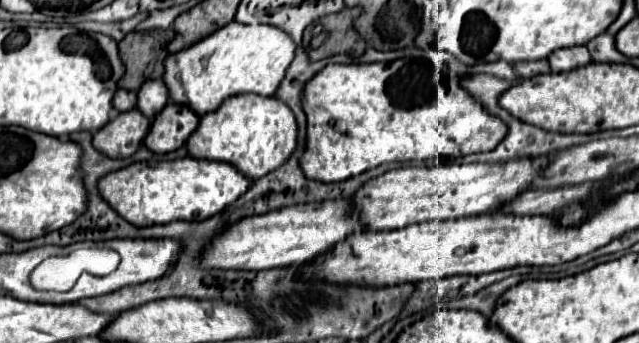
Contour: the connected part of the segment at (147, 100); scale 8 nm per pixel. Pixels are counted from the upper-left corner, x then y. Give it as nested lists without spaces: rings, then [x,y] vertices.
[[[144,81],[136,95],[138,95],[136,109],[148,119],[152,119],[168,103],[168,89],[164,87],[162,81]]]

